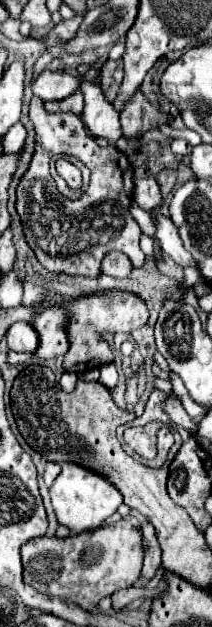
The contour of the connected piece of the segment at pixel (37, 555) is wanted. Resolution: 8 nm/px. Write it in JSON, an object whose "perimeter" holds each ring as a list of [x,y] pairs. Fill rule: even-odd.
{"perimeter":[[[121,519],[91,533],[65,539],[37,537],[21,547],[23,581],[43,595],[63,597],[85,611],[93,611],[103,597],[135,585],[143,567],[143,535],[131,521]]]}

